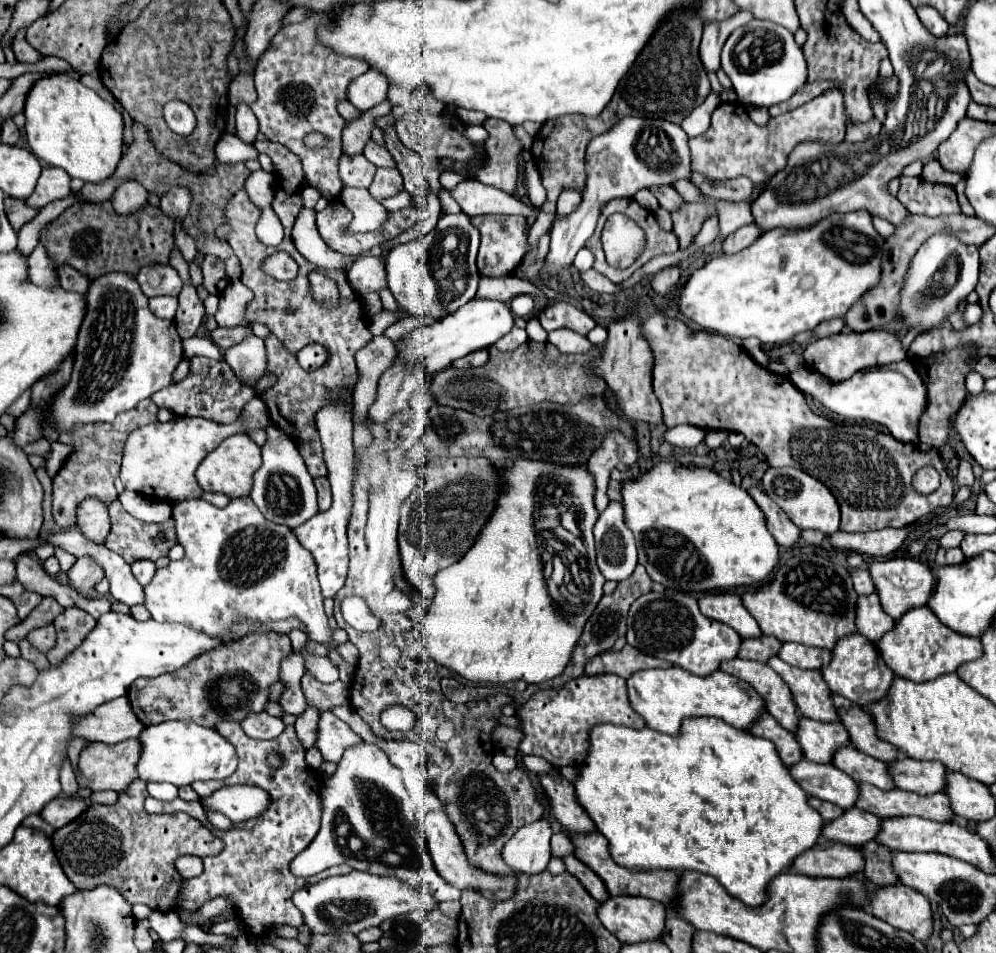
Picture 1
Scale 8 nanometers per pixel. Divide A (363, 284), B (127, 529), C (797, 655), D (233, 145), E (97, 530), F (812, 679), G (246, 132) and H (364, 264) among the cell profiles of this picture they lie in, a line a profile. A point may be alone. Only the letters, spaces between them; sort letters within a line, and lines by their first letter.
A H
B
C
D
E
F
G

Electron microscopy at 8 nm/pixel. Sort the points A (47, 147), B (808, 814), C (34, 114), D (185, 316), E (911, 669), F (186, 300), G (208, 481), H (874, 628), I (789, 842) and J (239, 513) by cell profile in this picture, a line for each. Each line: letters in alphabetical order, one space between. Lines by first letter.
A C
B I
D F
E
G
H
J

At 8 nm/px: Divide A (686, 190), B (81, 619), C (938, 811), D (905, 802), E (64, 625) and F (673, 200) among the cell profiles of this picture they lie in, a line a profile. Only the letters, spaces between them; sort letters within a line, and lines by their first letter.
A
B E
C D
F

